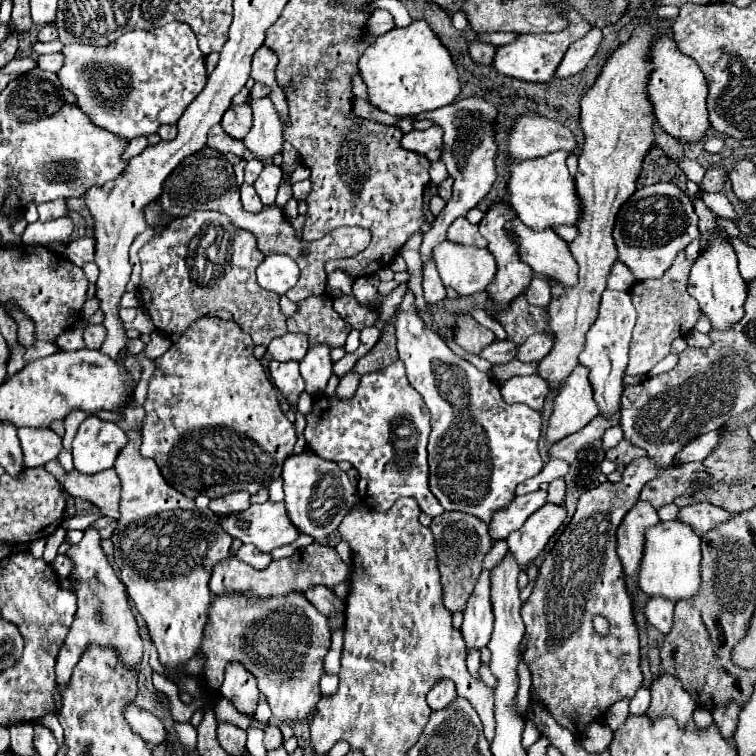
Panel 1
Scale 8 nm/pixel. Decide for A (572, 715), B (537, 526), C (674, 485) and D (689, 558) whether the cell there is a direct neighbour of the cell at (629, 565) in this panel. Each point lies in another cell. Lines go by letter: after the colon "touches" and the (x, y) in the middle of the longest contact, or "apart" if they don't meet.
A: touches (616, 548)
B: apart
C: touches (649, 502)
D: touches (643, 552)

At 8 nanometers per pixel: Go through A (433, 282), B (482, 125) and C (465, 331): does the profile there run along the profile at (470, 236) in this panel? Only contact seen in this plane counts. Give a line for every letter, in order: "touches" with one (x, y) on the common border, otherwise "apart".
A: apart
B: touches (451, 222)
C: apart

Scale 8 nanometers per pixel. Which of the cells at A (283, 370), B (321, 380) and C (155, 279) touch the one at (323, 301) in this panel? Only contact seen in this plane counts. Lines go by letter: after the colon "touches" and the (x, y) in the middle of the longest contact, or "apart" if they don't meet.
A: apart
B: touches (321, 344)
C: touches (286, 324)

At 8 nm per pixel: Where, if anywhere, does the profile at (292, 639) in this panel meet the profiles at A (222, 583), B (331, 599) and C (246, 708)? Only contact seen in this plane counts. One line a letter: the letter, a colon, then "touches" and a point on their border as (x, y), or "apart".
A: touches (258, 597)
B: touches (320, 611)
C: touches (245, 669)

